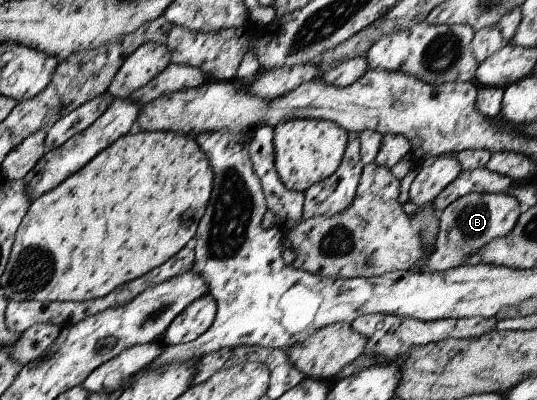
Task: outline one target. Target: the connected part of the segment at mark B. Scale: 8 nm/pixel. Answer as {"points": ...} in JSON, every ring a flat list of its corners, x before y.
{"points":[[508,192,469,193,458,198,438,214,440,231,436,238,437,244,428,262,419,270,432,273,480,262,477,257,478,251,494,238,508,235,517,224,521,213,519,201]]}

